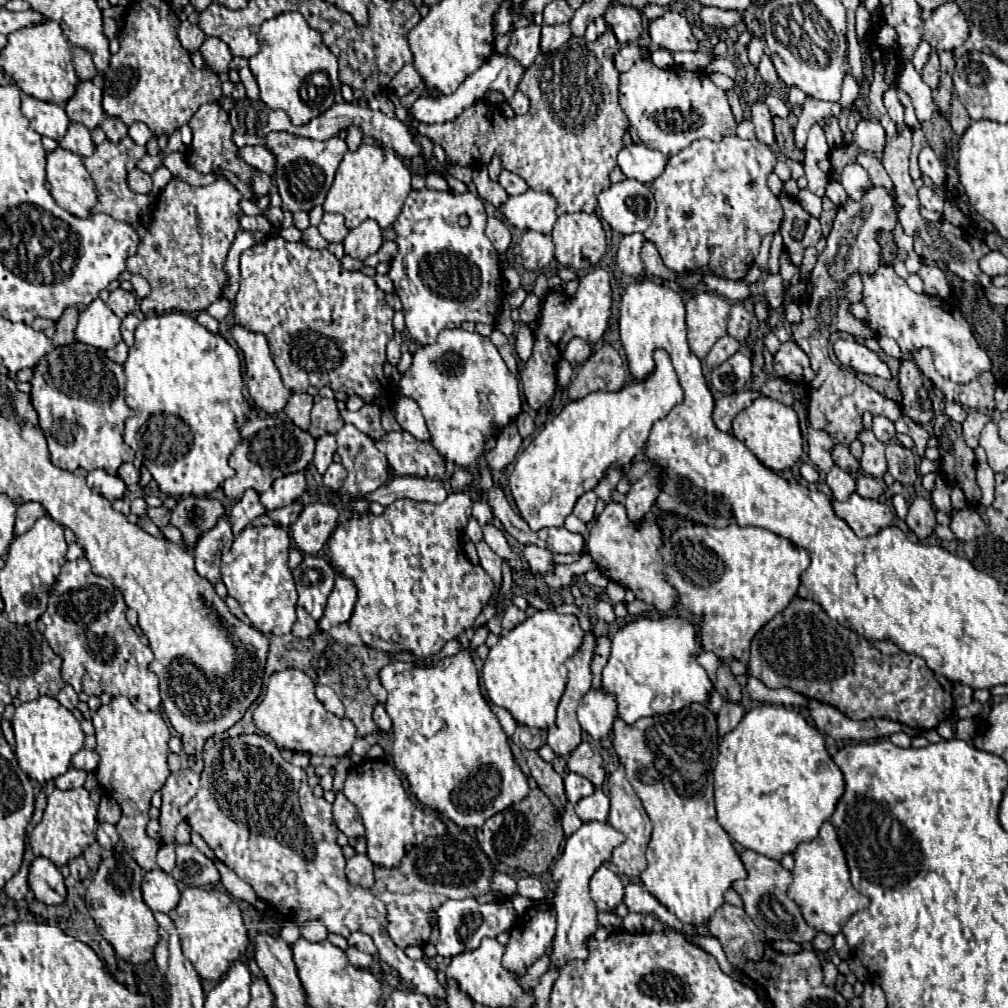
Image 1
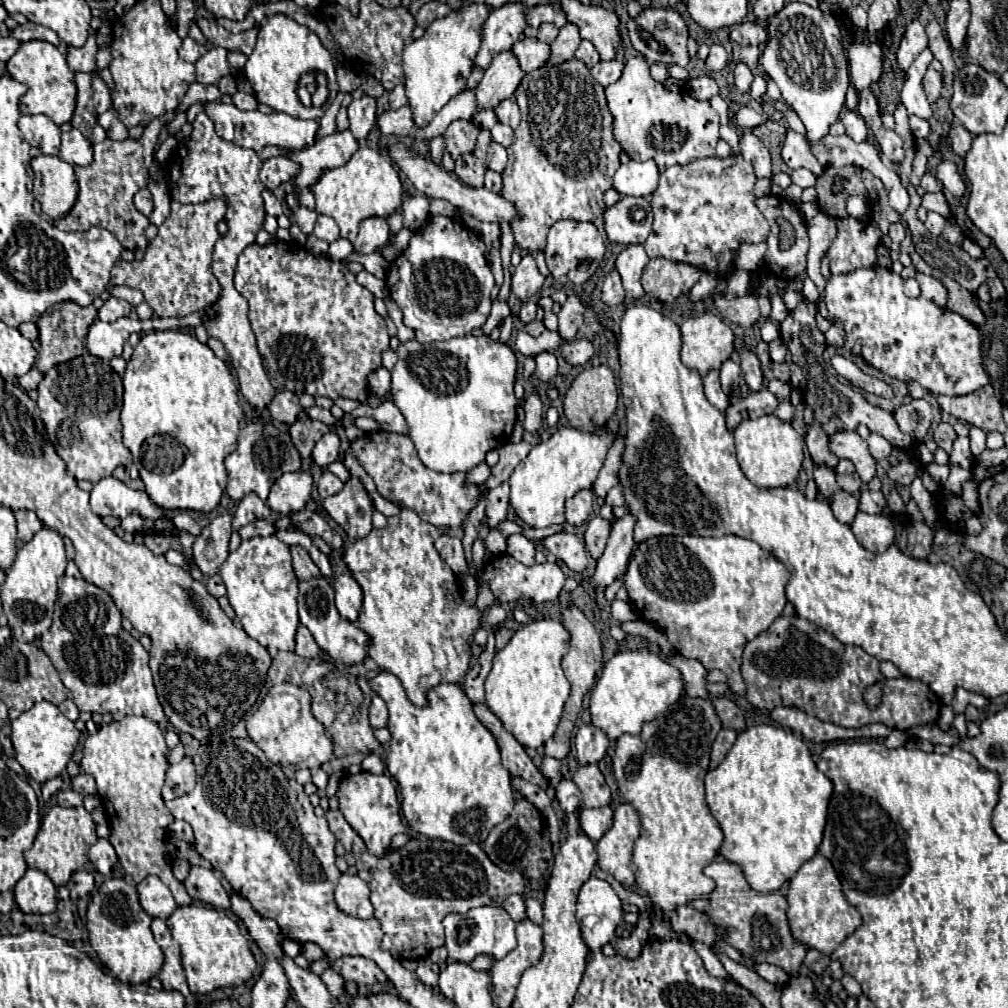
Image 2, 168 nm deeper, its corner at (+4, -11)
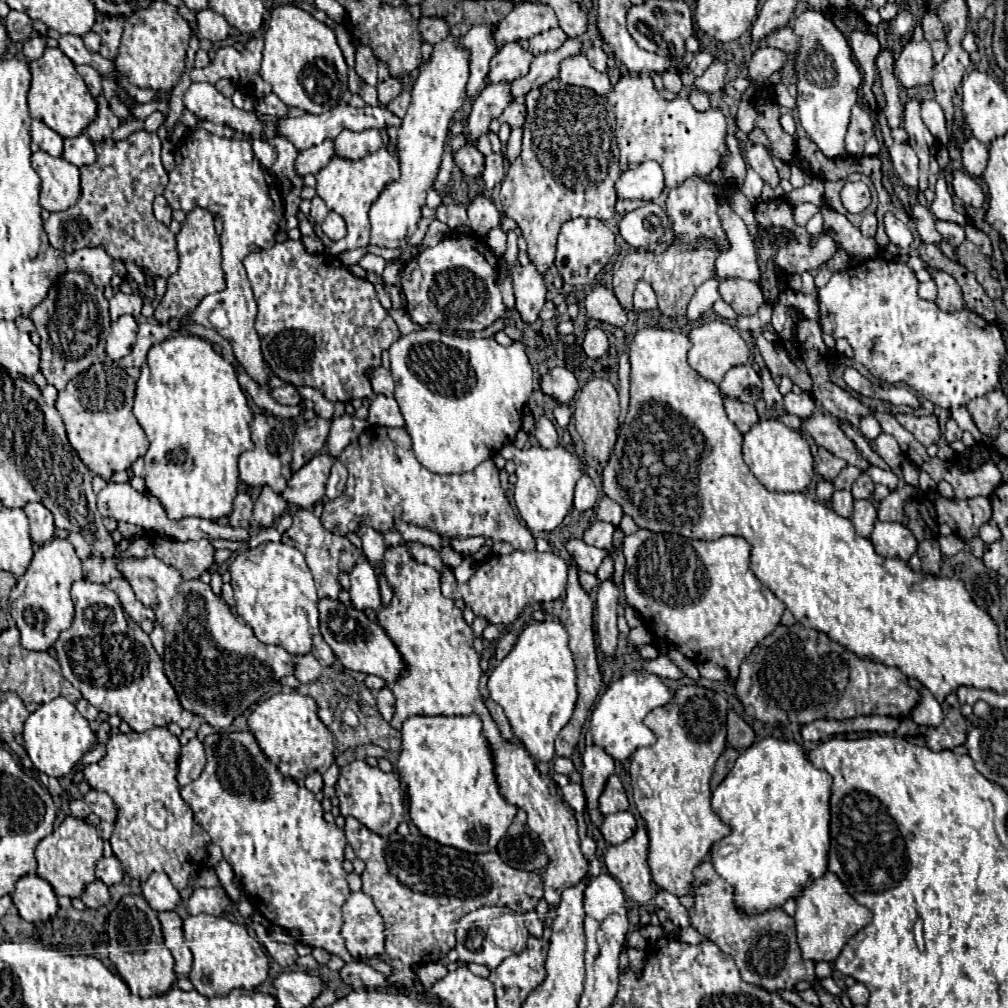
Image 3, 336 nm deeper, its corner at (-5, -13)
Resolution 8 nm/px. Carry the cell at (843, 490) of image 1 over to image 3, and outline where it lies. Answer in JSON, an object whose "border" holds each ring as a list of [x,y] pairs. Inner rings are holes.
{"border":[[[856,500],[854,502],[854,516],[852,516],[852,524],[856,528],[858,536],[870,538],[872,528],[876,524],[876,508],[870,500]]]}

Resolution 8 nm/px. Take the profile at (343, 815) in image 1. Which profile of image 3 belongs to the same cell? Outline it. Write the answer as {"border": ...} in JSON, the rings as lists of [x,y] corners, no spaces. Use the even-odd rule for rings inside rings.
{"border":[[[352,816],[346,818],[344,834],[346,834],[348,844],[354,848],[356,856],[366,864],[366,870],[362,874],[362,892],[374,900],[376,910],[384,918],[386,954],[388,954],[388,964],[394,968],[388,980],[394,986],[402,986],[402,988],[412,986],[416,978],[416,972],[412,970],[412,966],[438,962],[442,956],[446,956],[448,950],[454,948],[456,924],[468,912],[482,908],[482,906],[508,906],[512,912],[524,914],[524,912],[534,910],[544,894],[542,878],[536,872],[516,870],[504,864],[496,852],[468,854],[468,852],[438,844],[420,834],[400,836],[398,832],[392,832],[384,840],[382,836],[368,830],[364,824],[360,824]]]}

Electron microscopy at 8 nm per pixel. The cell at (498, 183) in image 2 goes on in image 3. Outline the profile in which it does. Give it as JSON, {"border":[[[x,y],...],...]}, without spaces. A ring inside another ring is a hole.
{"border":[[[492,152],[490,156],[486,156],[486,166],[484,166],[482,178],[484,178],[488,190],[492,190],[498,182],[502,182],[502,178],[504,178],[504,154]]]}

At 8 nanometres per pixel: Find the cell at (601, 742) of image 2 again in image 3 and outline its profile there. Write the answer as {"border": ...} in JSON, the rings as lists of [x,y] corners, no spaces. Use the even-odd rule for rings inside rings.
{"border":[[[588,746],[584,756],[582,756],[582,788],[586,794],[586,806],[588,806],[588,814],[590,820],[596,828],[600,828],[602,824],[602,814],[598,810],[598,798],[600,792],[604,790],[604,784],[608,780],[608,776],[614,774],[614,760],[600,748],[600,746]]]}

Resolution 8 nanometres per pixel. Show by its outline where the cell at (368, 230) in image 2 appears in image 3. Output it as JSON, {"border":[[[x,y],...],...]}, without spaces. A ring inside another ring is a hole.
{"border":[[[448,36],[434,46],[430,62],[424,62],[420,66],[420,74],[412,88],[412,102],[406,110],[406,116],[402,118],[402,124],[398,126],[396,148],[400,178],[390,182],[370,208],[370,244],[380,248],[400,248],[416,232],[422,218],[420,210],[422,206],[426,206],[426,194],[432,188],[440,170],[450,120],[466,100],[466,82],[468,52],[458,48],[456,36]]]}

